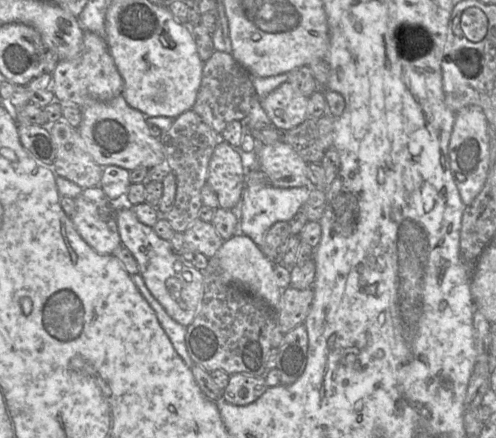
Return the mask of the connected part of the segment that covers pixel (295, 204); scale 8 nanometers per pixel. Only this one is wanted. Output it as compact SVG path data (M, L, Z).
M275 186L244 188L239 208L239 232L251 238L260 248L268 229L276 222L288 222L301 210L311 186L281 188Z

